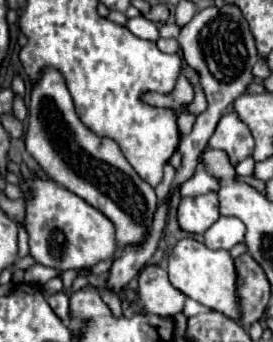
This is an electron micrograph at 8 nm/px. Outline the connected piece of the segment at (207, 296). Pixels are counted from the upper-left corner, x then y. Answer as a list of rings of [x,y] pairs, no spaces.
[[[181,238],[167,258],[169,282],[191,300],[217,310],[233,320],[239,318],[239,298],[235,294],[235,266],[227,250],[211,250],[195,238]]]

